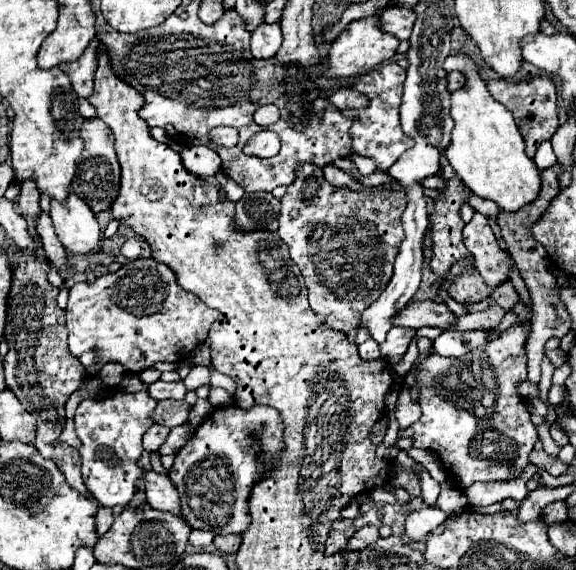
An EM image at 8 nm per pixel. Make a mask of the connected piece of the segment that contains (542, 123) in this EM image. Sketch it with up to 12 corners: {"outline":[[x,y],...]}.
{"outline":[[549,78],[491,80],[487,88],[515,118],[525,154],[559,126]]}

